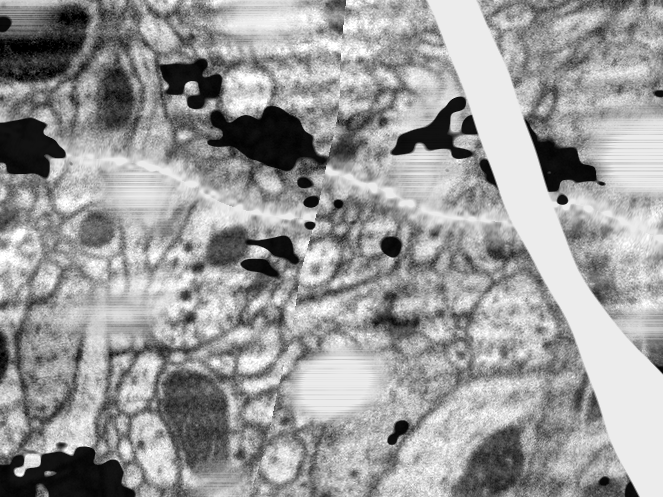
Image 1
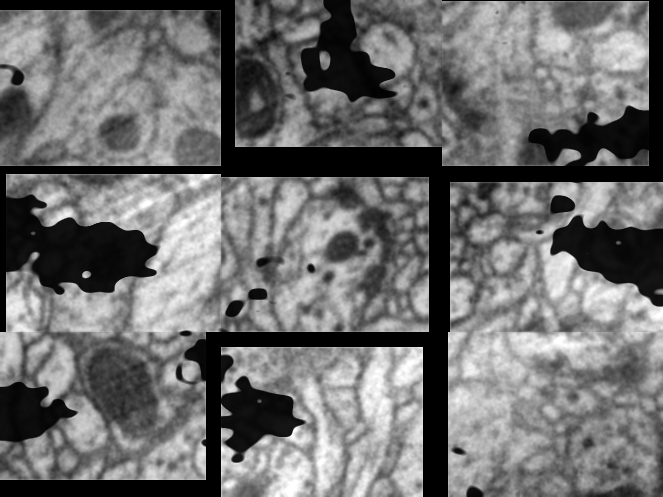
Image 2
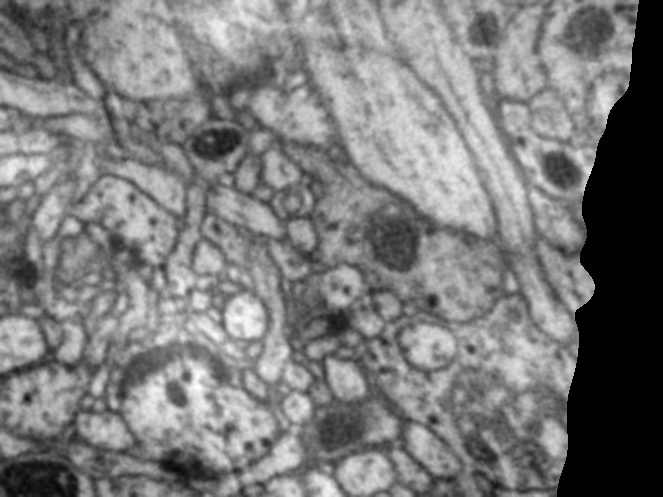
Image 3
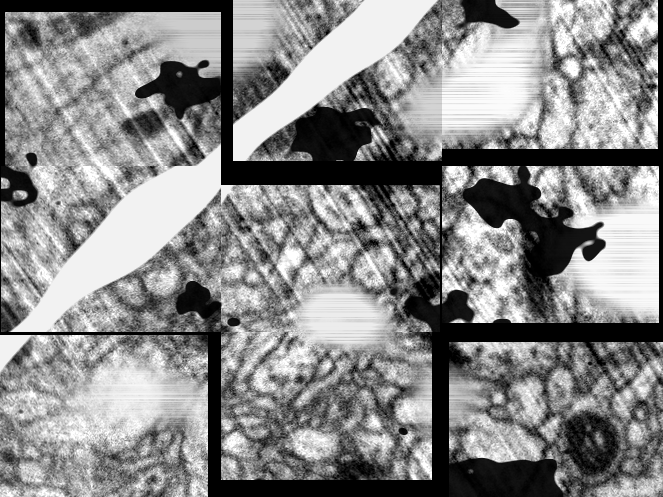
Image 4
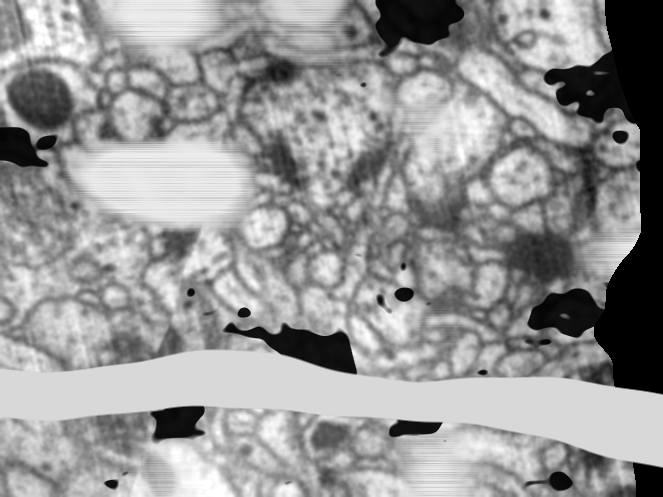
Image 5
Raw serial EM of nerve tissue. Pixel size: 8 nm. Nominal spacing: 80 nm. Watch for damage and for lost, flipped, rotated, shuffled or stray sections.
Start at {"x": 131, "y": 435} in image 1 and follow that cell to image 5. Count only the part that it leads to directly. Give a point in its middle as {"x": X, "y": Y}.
{"x": 133, "y": 118}

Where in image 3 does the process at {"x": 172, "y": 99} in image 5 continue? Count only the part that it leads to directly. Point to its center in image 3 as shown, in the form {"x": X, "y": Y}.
{"x": 293, "y": 492}

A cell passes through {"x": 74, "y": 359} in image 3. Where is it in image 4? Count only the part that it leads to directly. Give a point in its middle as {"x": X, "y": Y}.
{"x": 410, "y": 408}

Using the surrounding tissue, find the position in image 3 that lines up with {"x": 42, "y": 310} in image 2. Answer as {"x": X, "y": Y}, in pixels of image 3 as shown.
{"x": 431, "y": 323}

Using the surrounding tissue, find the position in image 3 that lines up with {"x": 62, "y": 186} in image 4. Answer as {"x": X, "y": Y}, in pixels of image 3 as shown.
{"x": 315, "y": 52}

